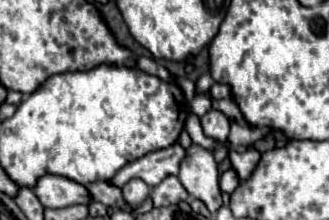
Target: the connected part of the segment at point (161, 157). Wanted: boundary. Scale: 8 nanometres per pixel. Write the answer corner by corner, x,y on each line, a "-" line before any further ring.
174,144
170,148
164,150
156,150
154,154
146,154
130,164
126,164
122,170
118,170
118,174
114,174
114,178
110,178
108,182
112,186
122,188
128,180
132,178
140,178
144,180
150,188
156,186
158,182
162,182
162,178
176,174
178,172
178,162
184,158
184,148
180,144

